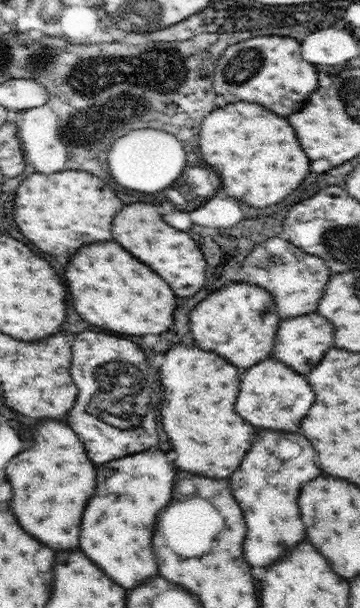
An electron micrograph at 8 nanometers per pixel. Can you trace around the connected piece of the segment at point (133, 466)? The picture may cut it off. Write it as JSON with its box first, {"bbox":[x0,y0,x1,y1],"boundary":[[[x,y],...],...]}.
{"bbox":[80,450,176,590],"boundary":[[[162,450],[124,456],[98,468],[98,488],[82,516],[80,550],[84,550],[116,584],[128,590],[158,574],[152,534],[158,510],[172,500],[174,474],[176,468],[166,460]]]}

